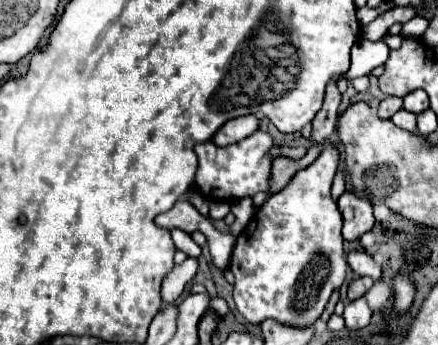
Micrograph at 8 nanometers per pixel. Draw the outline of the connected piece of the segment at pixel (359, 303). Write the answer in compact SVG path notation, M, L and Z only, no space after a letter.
M365 297L347 303L345 311L343 311L343 319L345 319L345 327L347 329L361 329L361 327L369 325L371 309L369 309Z

